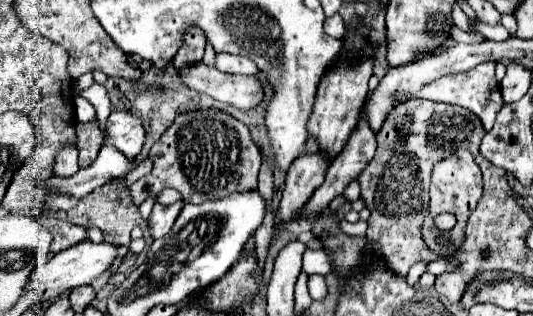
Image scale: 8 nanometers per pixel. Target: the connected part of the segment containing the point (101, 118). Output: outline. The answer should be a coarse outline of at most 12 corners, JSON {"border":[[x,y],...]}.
{"border":[[94,83],[81,92],[96,109],[104,131],[111,102],[103,85]]}

